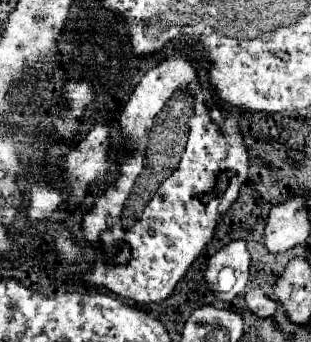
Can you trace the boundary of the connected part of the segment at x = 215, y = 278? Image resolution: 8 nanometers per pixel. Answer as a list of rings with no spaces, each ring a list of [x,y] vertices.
[[[232,240],[218,250],[206,268],[210,290],[224,302],[232,302],[250,280],[250,252],[244,240]]]

